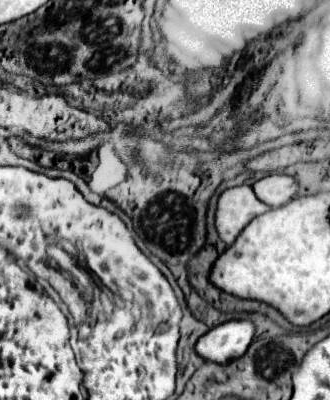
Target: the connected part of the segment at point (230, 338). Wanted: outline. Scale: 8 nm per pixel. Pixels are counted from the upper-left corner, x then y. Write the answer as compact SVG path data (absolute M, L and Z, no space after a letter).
M231 320L225 324L219 324L205 332L197 344L195 352L203 360L211 360L217 364L227 364L249 348L253 340L255 326L249 320Z

